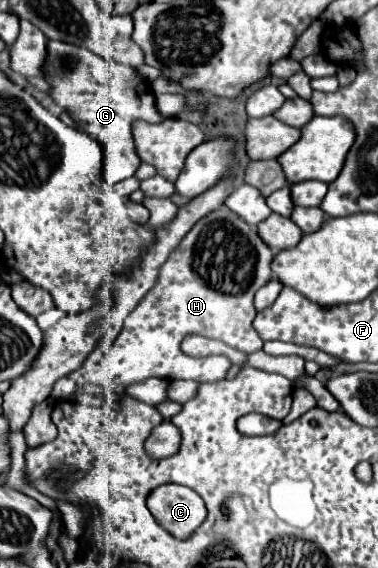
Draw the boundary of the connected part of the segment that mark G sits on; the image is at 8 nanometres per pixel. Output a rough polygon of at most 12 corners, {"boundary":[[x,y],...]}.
{"boundary":[[49,41],[51,99],[133,177],[131,123],[165,119],[137,69]]}

